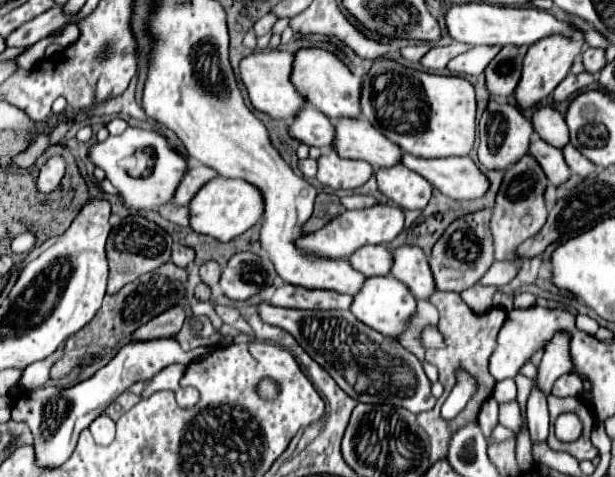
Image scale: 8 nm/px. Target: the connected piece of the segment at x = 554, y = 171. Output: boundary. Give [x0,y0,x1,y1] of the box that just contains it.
[529,139,571,187]

